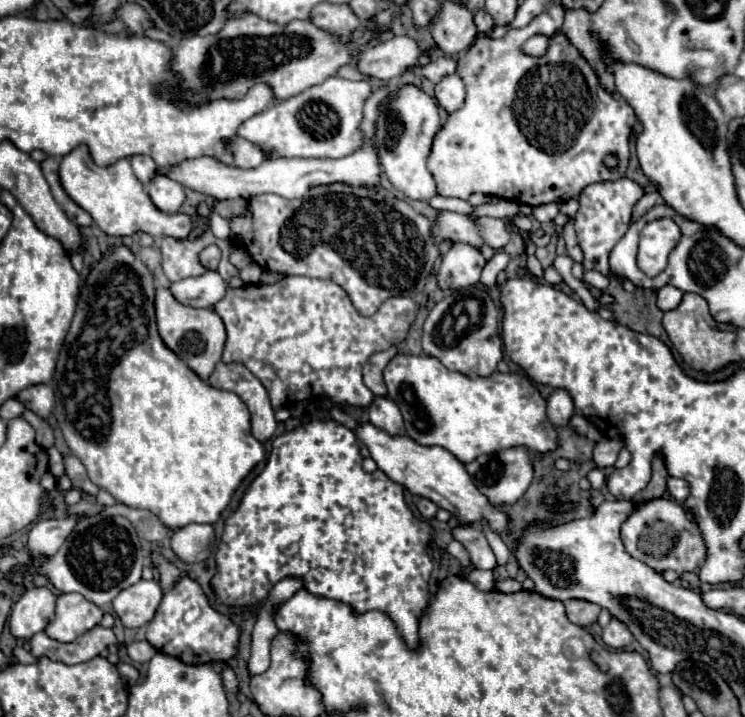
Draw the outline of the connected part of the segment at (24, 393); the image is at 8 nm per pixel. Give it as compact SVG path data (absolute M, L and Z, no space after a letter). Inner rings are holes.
M32 385L16 393L16 397L24 407L34 411L38 417L46 419L54 409L54 393L50 385Z

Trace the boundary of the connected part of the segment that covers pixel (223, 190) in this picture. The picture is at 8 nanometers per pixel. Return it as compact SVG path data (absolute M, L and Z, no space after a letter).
M380 85L372 97L366 101L364 105L364 135L366 135L366 143L364 149L358 149L356 153L342 157L342 159L324 159L324 161L316 161L316 159L292 159L292 161L264 161L260 167L256 169L240 169L228 163L222 163L210 155L202 155L196 159L186 159L170 169L156 169L156 175L166 175L174 181L178 181L182 187L192 189L192 191L200 191L206 195L216 197L218 201L222 199L238 199L238 197L254 197L254 195L262 195L262 193L276 193L282 195L286 199L294 199L294 197L304 197L304 193L308 193L308 189L312 185L328 185L332 181L344 181L346 185L378 185L378 173L380 173L380 163L378 163L378 155L372 147L372 135L374 135L374 121L376 121L376 111L382 105L382 101L386 97L390 97L392 87L390 85Z

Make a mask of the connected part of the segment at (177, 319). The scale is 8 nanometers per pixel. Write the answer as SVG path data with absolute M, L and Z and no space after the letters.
M158 289L154 299L156 309L156 323L158 333L164 341L164 345L174 351L202 381L208 381L212 375L212 369L222 357L224 341L226 341L226 329L222 319L212 309L194 309L188 305L180 305L168 289Z

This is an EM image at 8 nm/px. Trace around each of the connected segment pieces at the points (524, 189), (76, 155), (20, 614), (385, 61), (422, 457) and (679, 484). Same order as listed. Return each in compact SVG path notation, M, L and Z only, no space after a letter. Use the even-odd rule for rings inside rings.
M552 5L550 9L546 9L544 13L540 13L538 17L534 17L524 29L508 29L508 33L502 39L488 39L488 35L480 35L474 45L470 47L470 51L458 61L458 75L462 77L464 85L466 85L466 103L464 109L450 113L446 125L436 133L436 141L432 145L432 153L428 157L428 169L438 185L438 193L444 197L458 197L458 199L468 199L470 193L486 193L486 195L496 195L500 199L508 199L508 201L516 201L516 203L526 203L526 205L544 205L544 203L564 203L568 199L574 199L580 195L580 191L590 185L590 183L598 183L598 181L616 181L620 177L624 177L626 167L628 167L628 155L630 155L630 133L632 127L636 123L636 113L634 109L622 99L616 99L608 93L604 93L604 89L598 83L598 75L594 73L594 69L590 65L586 65L584 57L580 57L580 53L566 41L566 37L556 35L548 47L548 53L544 57L528 57L524 53L520 53L520 45L532 37L532 35L554 35L556 29L560 29L564 21L564 9L560 5ZM606 155L614 155L618 159L616 167L606 167L604 165L604 157Z
M78 145L72 153L64 155L58 163L58 177L64 187L64 191L70 195L70 199L80 205L84 211L90 213L94 223L106 233L106 235L132 235L134 231L150 233L154 237L158 235L170 235L176 239L184 239L192 231L192 219L182 213L160 213L148 193L144 191L144 185L136 181L136 175L132 173L132 167L128 165L128 159L118 159L112 165L100 167L94 163L90 151L86 145Z
M32 587L12 605L8 625L16 639L30 639L46 629L54 617L56 595L46 587Z
M392 37L390 41L378 43L376 47L366 47L356 67L370 77L390 81L402 75L408 67L418 65L420 61L420 47L410 37Z
M358 421L354 433L368 447L370 457L376 461L378 469L384 471L392 481L404 485L410 493L434 501L438 507L454 513L460 523L478 523L478 519L484 517L496 533L506 529L506 513L494 505L488 505L488 499L472 485L464 463L460 463L446 449L418 445L406 435L388 435L386 431L374 427L370 421Z
M668 477L668 495L674 497L678 503L682 503L690 495L690 485L684 479Z

